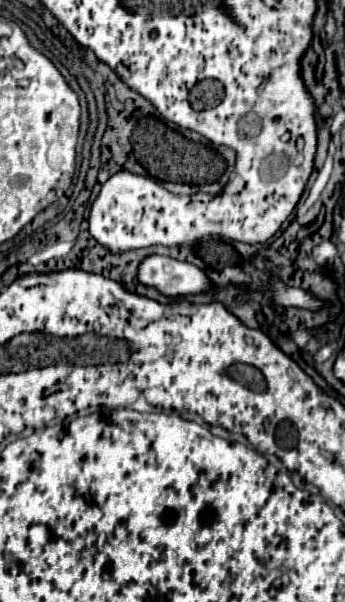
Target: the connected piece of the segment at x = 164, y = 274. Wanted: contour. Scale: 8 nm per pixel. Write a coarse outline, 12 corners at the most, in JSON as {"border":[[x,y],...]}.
{"border":[[150,255],[138,281],[170,299],[212,289],[204,269]]}

